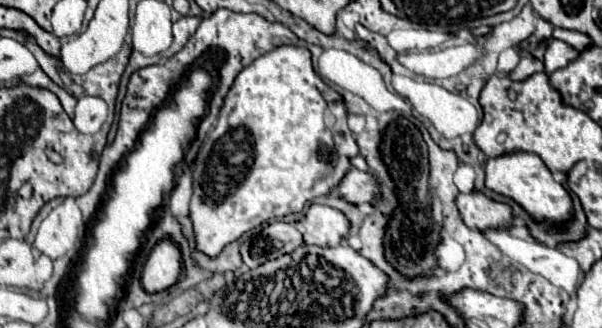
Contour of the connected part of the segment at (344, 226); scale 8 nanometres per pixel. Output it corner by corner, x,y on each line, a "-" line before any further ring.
311,205
299,225
303,231
303,241
319,247
341,245
349,229
349,221
345,219
345,215
325,205

